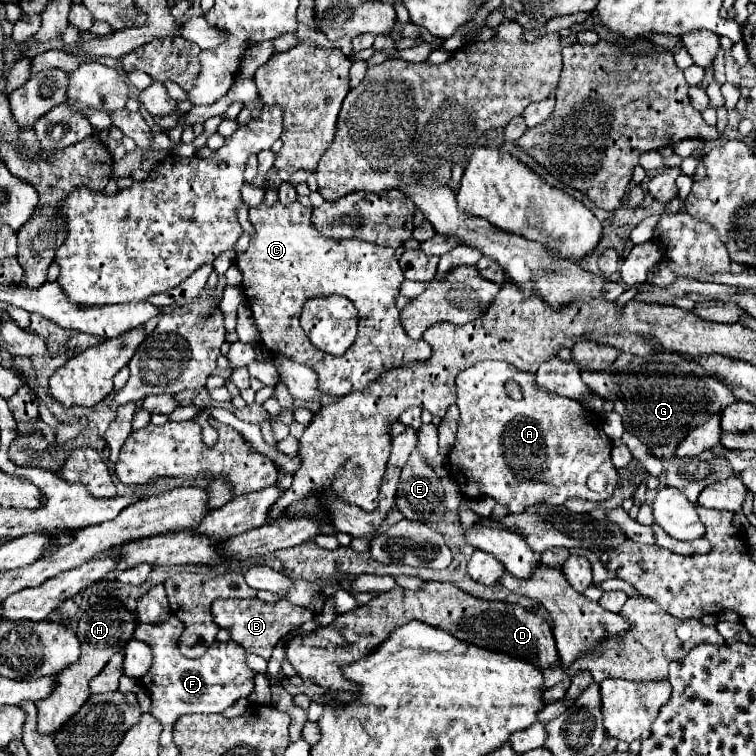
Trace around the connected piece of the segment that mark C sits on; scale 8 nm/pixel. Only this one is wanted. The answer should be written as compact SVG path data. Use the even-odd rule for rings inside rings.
M299 201L293 205L283 207L281 203L269 207L265 203L249 209L249 221L257 229L257 235L251 239L251 245L245 253L237 257L237 265L243 273L243 291L247 297L247 303L253 311L253 321L257 331L261 333L261 345L269 351L271 357L285 355L291 361L303 363L311 367L319 375L319 385L323 391L329 391L333 395L347 395L351 391L361 391L369 383L377 381L383 373L389 369L399 369L409 363L423 363L431 357L431 347L425 341L413 341L401 327L399 321L399 309L395 307L395 301L399 297L401 283L405 281L403 271L397 263L395 251L389 247L377 247L365 241L331 241L325 239L313 229L311 221L311 207L303 207ZM327 295L341 295L347 297L355 309L359 311L359 331L355 343L339 357L327 355L325 351L317 349L309 337L303 333L299 325L299 317L303 311L305 301L313 297L327 297Z

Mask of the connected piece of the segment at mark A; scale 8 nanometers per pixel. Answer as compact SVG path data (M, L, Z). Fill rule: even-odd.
M481 361L457 375L457 407L461 411L457 441L447 455L451 479L459 485L467 499L491 497L499 505L507 505L509 513L523 513L529 505L549 503L561 505L569 497L583 497L587 501L605 501L617 489L619 473L611 463L611 439L603 431L601 417L585 411L579 401L541 391L533 385L533 373L517 371L505 361ZM513 381L521 387L523 399L513 401L505 385ZM593 471L607 475L603 493L587 489L587 477Z

